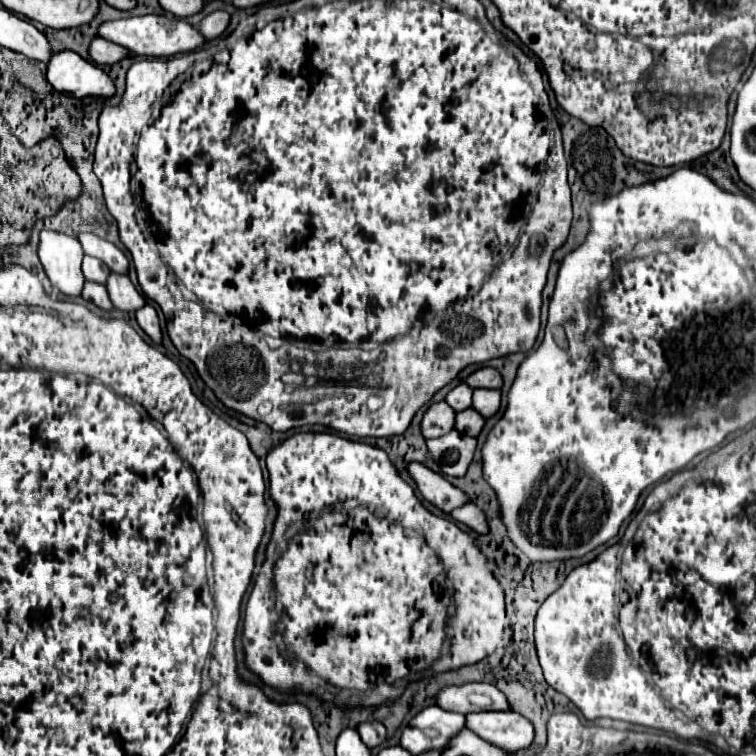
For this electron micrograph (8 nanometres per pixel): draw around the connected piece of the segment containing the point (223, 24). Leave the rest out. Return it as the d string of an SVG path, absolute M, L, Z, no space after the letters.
M219 10L219 12L213 12L213 14L209 14L207 18L203 18L203 22L199 24L199 30L203 32L203 36L205 36L207 40L211 40L211 38L221 36L221 34L227 30L229 22L231 22L231 16L229 16L227 12Z

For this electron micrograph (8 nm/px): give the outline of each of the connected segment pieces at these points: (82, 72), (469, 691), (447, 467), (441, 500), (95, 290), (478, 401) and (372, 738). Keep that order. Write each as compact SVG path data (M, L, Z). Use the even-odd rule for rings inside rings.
M63 50L53 54L47 64L49 84L75 98L113 98L113 80L97 66L83 60L79 54Z
M465 684L465 686L447 686L441 690L437 704L445 710L471 714L471 712L489 712L489 710L509 710L509 702L501 690L493 684Z
M451 430L441 438L427 440L427 448L443 474L465 476L465 470L475 456L477 440L467 434L459 434L457 430Z
M413 462L413 464L409 464L409 472L415 478L415 482L417 482L421 494L425 496L425 500L433 502L445 514L449 514L457 506L463 506L463 504L469 502L469 496L463 490L453 486L445 476L433 472L431 468L427 468L419 462Z
M85 282L85 288L83 288L83 298L87 302L93 302L97 308L101 310L113 310L113 304L107 296L107 288L103 284L97 284L97 282Z
M475 390L473 392L473 408L485 416L491 418L501 408L501 392L499 390Z
M363 722L359 724L357 732L367 748L377 748L387 740L387 732L381 722Z

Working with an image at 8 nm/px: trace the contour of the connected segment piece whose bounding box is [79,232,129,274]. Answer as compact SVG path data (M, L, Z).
M87 232L79 234L79 242L81 242L85 254L89 254L93 258L99 258L101 262L105 262L111 272L127 274L129 260L125 258L125 254L115 244L103 240L103 238L97 238L95 234L87 234Z

